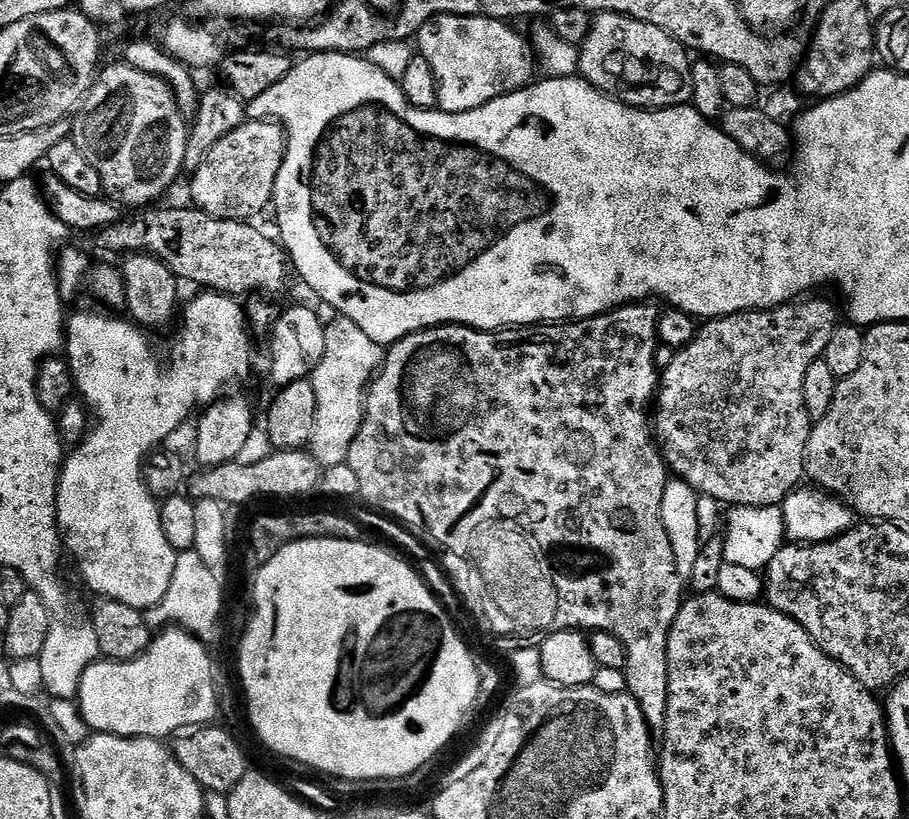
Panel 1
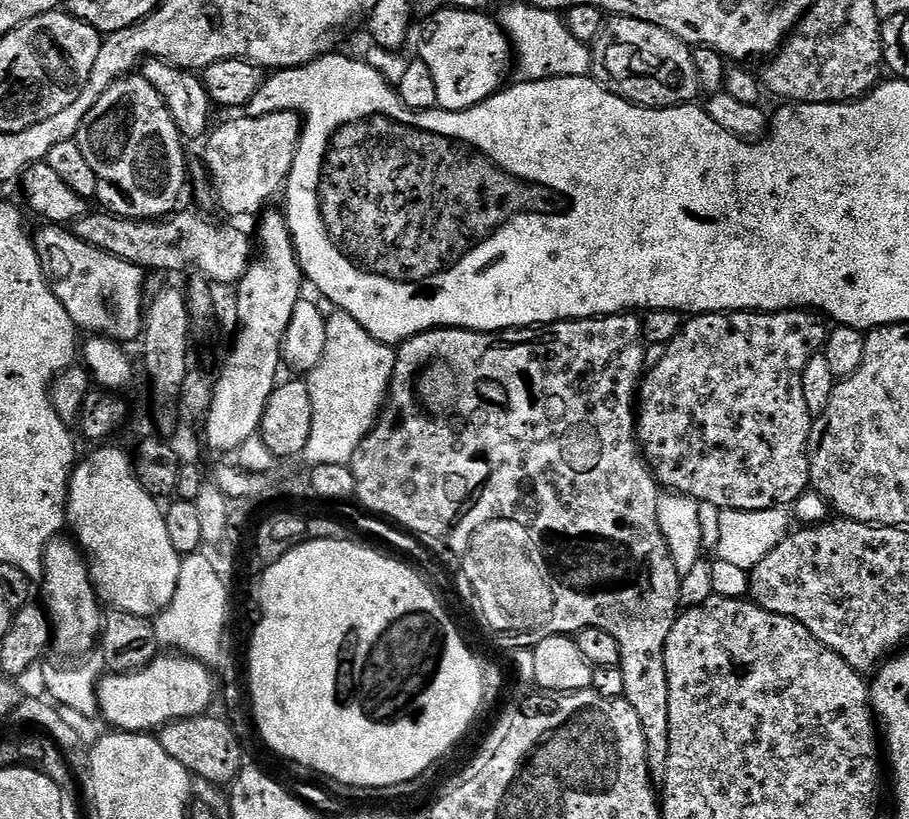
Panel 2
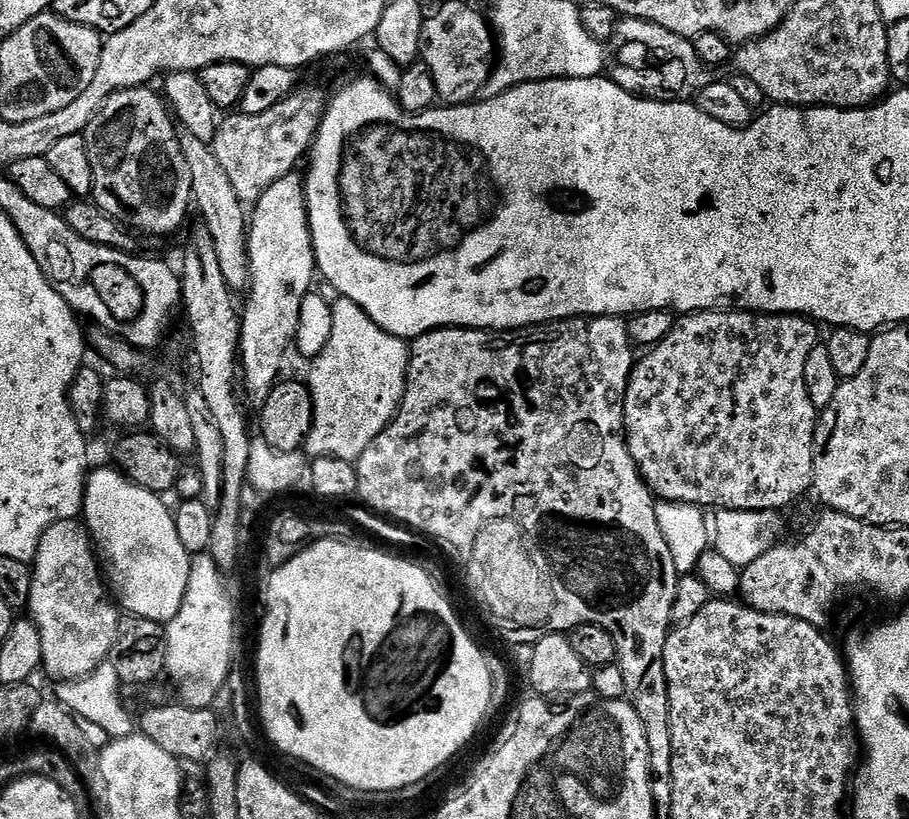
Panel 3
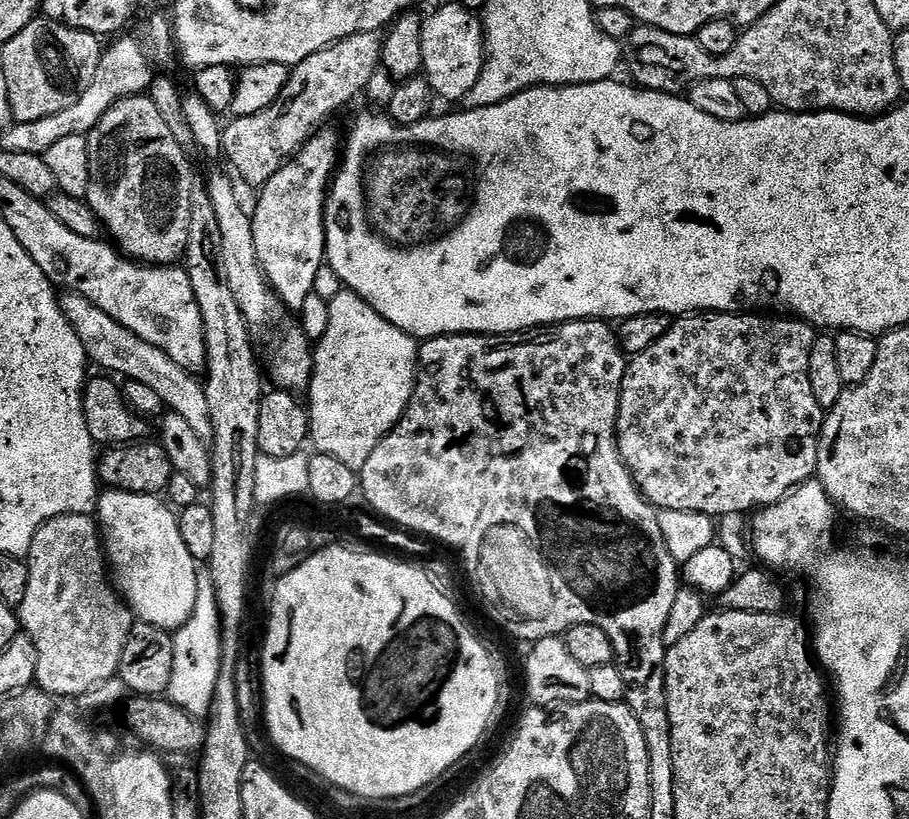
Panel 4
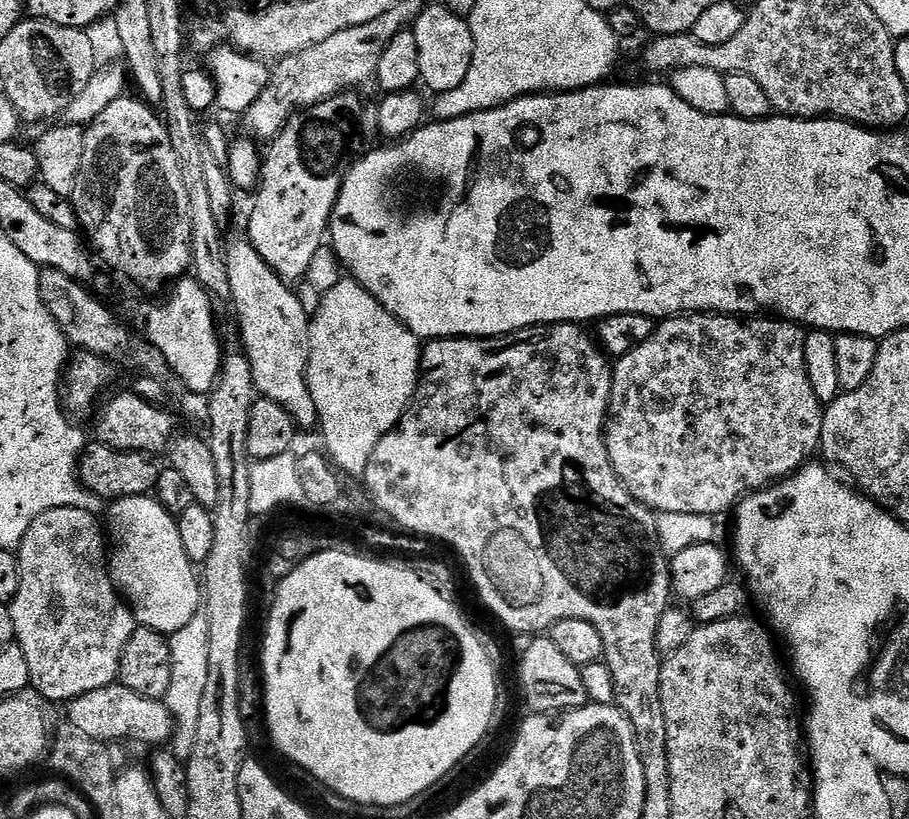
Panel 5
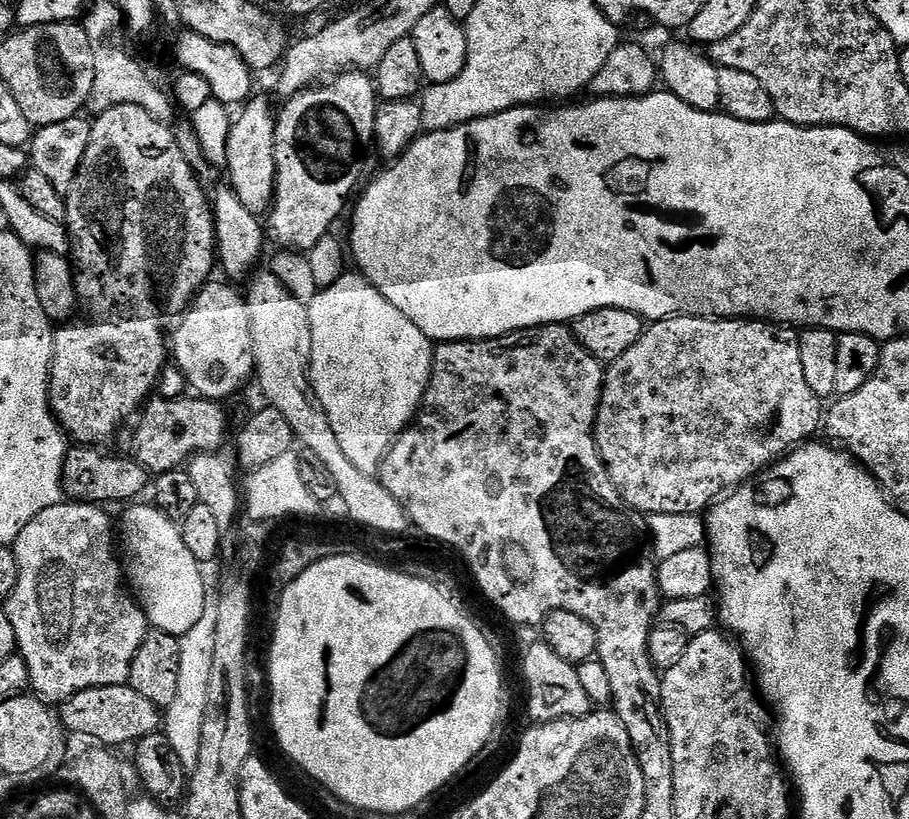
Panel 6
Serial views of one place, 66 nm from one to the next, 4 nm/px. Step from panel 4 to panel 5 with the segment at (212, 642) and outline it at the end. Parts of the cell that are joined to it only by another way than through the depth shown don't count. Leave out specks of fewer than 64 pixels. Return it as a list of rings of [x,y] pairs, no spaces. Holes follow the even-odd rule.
[[[197,614],[186,627],[171,635],[169,644],[173,664],[170,690],[164,701],[176,724],[170,747],[176,757],[187,761],[192,756],[194,742],[197,740],[198,718],[201,717],[202,699],[209,678],[210,626],[207,615]]]

